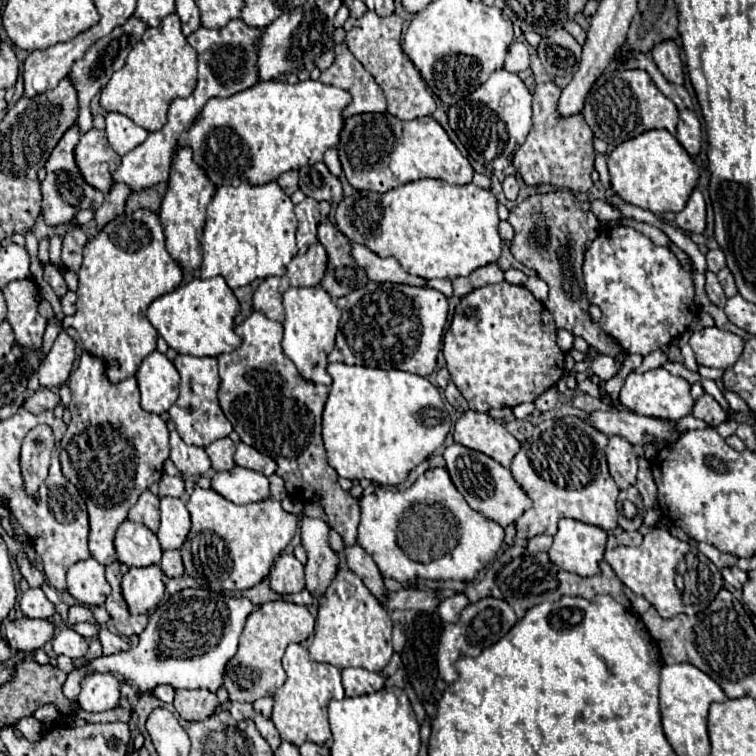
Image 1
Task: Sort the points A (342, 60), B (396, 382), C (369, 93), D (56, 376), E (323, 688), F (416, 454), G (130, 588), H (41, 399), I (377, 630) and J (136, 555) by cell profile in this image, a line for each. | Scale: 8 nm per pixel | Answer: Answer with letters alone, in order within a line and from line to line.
A C
B F
D
E
G
H
I
J

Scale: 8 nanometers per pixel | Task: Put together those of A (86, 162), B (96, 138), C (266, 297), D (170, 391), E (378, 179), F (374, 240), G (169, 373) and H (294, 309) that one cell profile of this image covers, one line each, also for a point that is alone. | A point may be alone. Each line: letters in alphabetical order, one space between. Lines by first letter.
A B
C
D G
E
F
H

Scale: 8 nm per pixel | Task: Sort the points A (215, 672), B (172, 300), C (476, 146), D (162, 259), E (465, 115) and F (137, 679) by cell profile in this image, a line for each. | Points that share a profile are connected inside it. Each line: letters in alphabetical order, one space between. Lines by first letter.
A F
B
C E
D

